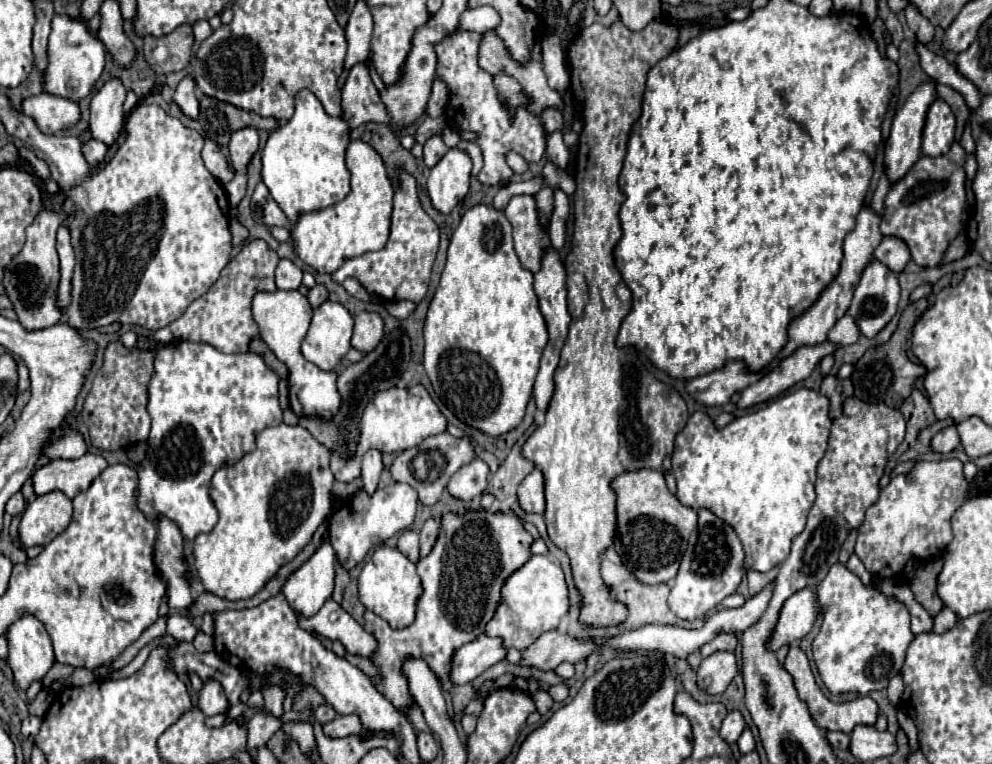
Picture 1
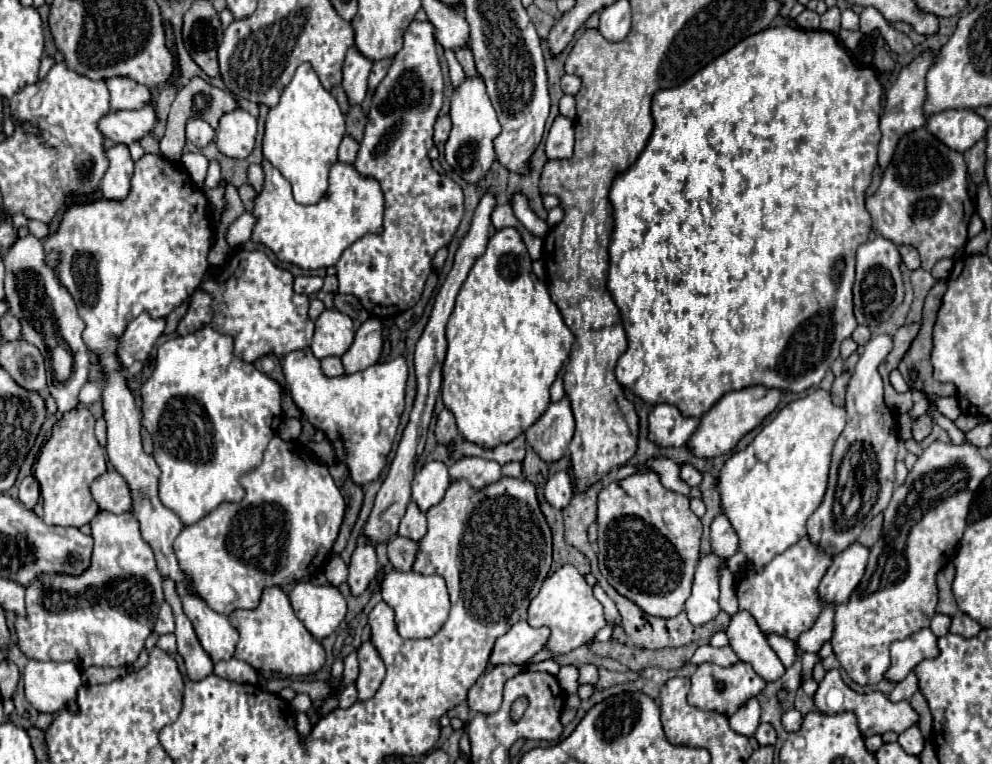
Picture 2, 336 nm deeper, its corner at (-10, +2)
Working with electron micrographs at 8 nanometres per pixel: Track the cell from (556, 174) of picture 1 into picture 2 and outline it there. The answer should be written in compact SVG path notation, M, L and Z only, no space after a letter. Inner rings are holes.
M558 116L546 138L546 156L550 160L572 158L575 144L574 120Z

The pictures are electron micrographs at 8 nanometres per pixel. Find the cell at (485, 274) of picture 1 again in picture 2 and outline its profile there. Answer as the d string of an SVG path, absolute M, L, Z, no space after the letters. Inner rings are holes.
M500 228L496 230L490 238L488 238L488 248L486 252L476 258L474 266L470 268L470 274L466 278L466 282L462 284L460 292L458 292L458 298L456 298L456 306L454 306L454 312L450 314L450 320L446 324L446 338L448 338L448 352L446 352L446 360L444 360L444 382L442 382L442 400L444 400L444 406L454 414L456 418L456 424L458 424L458 432L468 440L468 442L474 442L474 444L480 444L484 448L494 448L498 444L504 444L504 442L510 442L514 440L516 436L520 436L522 432L526 432L542 414L544 410L548 408L550 404L550 386L552 382L556 380L556 374L558 370L564 366L568 354L570 354L570 346L574 342L574 334L570 332L570 328L564 324L556 304L550 300L550 294L548 294L548 288L544 282L540 282L534 274L532 274L532 258L530 254L526 254L526 244L520 236L520 232L516 228Z

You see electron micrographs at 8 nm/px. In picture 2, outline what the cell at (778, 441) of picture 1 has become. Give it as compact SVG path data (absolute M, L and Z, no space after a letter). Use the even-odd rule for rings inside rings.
M818 388L784 406L746 450L734 452L724 462L718 492L722 510L738 534L738 552L728 558L728 570L736 580L746 568L760 572L774 556L806 536L806 520L826 492L832 446L844 424L846 410L834 406L830 394Z

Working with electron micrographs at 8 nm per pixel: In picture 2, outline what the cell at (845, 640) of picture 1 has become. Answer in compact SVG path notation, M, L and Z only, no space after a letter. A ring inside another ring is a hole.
M922 628L920 632L908 636L904 642L894 642L890 646L892 652L892 664L884 674L884 680L888 682L900 682L904 680L910 670L926 660L926 658L936 658L938 656L938 646L936 646L936 636L932 634L930 628Z

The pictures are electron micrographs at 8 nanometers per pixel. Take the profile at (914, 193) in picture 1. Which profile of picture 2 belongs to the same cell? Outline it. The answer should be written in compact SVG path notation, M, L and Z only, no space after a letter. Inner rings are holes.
M926 128L902 136L894 160L882 174L880 188L866 200L866 208L880 236L898 246L914 246L920 252L922 268L932 270L938 260L954 258L968 242L966 230L974 214L974 204L968 196L964 156L950 150Z

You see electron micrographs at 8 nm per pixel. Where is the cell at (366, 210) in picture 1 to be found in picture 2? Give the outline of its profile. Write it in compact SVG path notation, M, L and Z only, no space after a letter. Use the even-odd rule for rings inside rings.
M264 160L262 168L266 172L266 182L264 190L256 196L254 204L254 216L258 216L258 222L254 226L252 240L268 246L278 260L292 262L304 270L328 268L334 266L342 252L358 238L382 232L382 186L378 186L374 178L358 174L358 170L354 170L352 164L336 162L330 168L330 188L326 196L314 206L298 204L292 198L288 180L270 162Z

